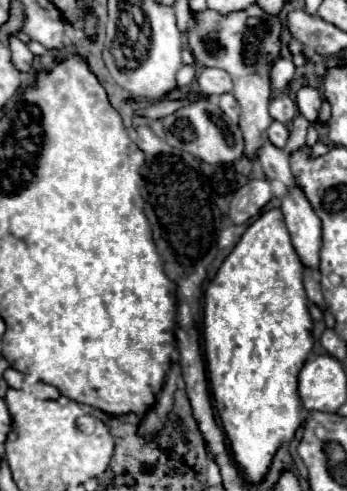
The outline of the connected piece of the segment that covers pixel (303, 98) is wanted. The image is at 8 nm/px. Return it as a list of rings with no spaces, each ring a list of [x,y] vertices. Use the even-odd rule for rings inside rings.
[[[303,87],[299,93],[297,93],[297,107],[299,107],[299,113],[311,123],[315,125],[317,119],[319,119],[319,109],[321,109],[321,93],[313,87]]]

